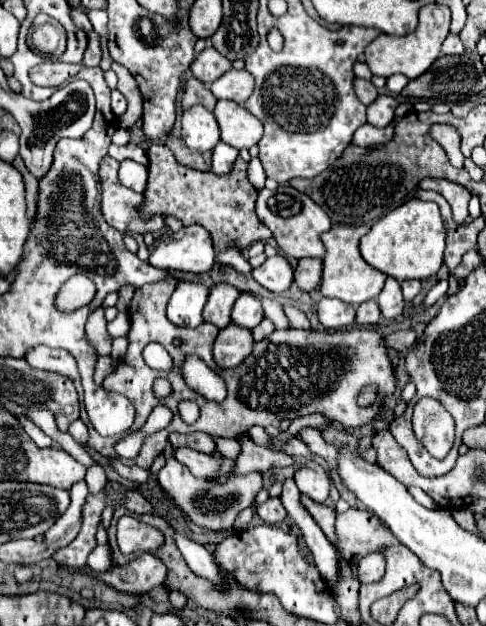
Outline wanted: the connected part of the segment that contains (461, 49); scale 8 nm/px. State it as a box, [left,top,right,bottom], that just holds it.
[442,35,466,55]

